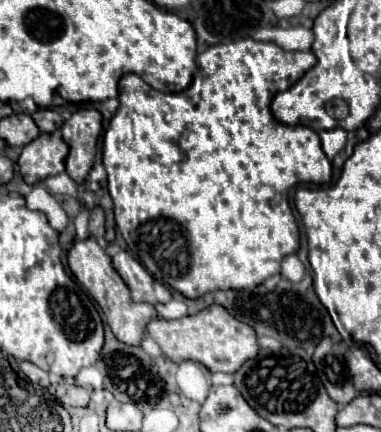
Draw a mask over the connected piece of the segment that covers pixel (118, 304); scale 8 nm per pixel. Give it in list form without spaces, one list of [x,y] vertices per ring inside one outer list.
[[[75,238],[73,246],[71,246],[69,254],[67,254],[67,264],[69,264],[69,270],[73,272],[73,276],[87,288],[87,292],[101,306],[113,334],[125,344],[139,344],[147,322],[157,316],[155,308],[151,304],[135,302],[131,298],[127,284],[121,280],[121,276],[117,274],[117,270],[111,264],[111,258],[103,252],[103,248],[93,238],[85,238],[85,240]]]

